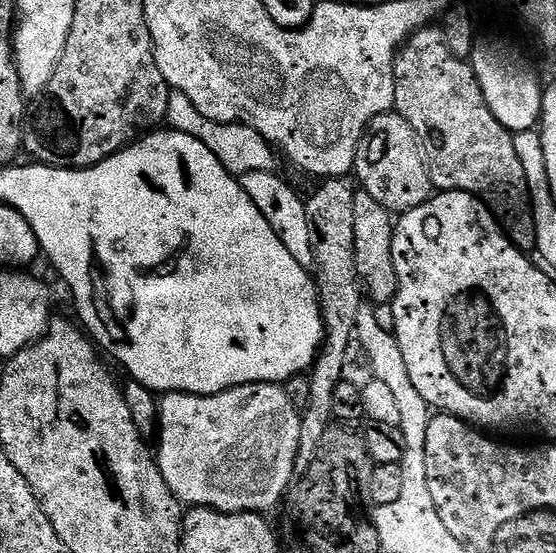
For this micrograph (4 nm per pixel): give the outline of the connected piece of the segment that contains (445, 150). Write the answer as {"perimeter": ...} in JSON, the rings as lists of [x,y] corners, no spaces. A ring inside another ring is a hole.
{"perimeter":[[[426,27],[401,46],[393,74],[395,111],[419,135],[434,190],[457,189],[480,197],[510,241],[522,253],[532,254],[537,247],[533,200],[529,198],[523,163],[515,152],[514,134],[491,115],[472,64],[451,55],[440,28]]]}

